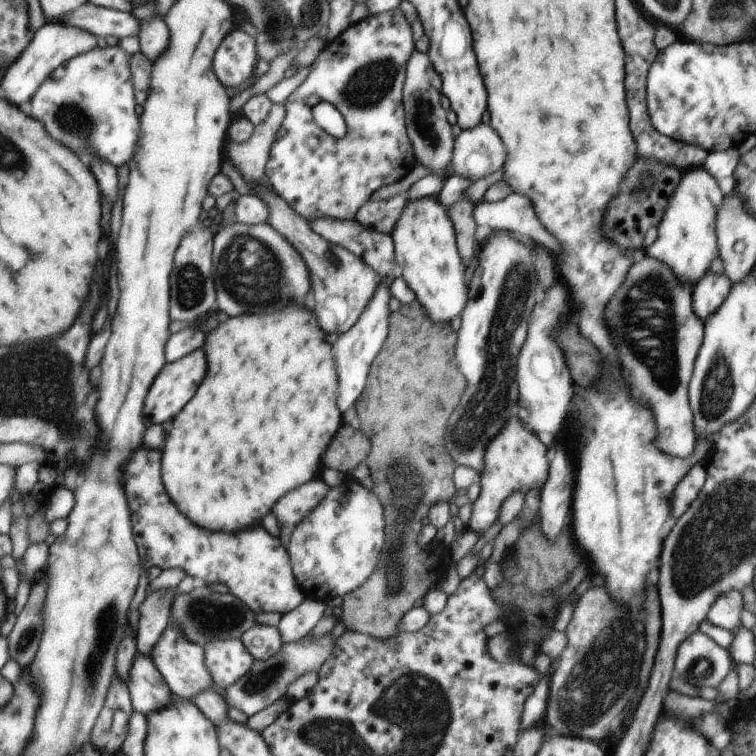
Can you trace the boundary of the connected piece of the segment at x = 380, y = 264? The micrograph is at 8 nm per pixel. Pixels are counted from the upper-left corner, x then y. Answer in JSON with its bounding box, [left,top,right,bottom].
[309,217,397,288]

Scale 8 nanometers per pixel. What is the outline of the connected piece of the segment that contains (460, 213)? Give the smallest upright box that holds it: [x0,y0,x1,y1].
[446,200,475,266]

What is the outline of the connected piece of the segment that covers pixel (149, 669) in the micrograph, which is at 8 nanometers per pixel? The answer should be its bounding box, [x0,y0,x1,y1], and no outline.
[127,654,175,716]

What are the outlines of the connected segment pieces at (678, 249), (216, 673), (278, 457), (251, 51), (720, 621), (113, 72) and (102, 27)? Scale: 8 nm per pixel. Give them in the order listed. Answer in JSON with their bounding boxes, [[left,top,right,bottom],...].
[[646,166,723,288],[204,639,255,690],[163,304,339,532],[217,29,257,90],[707,590,741,632],[31,45,141,167],[60,2,140,38]]

